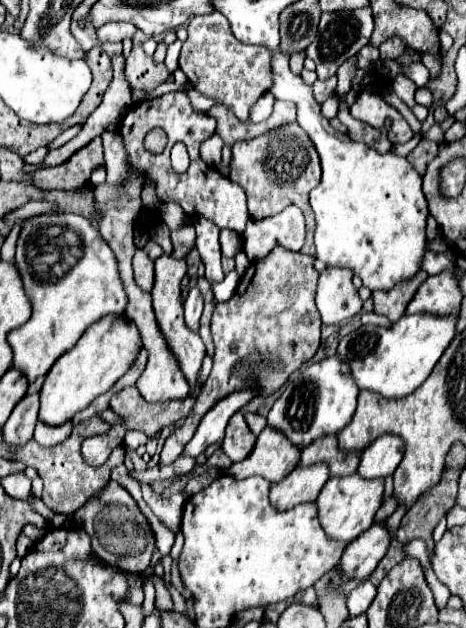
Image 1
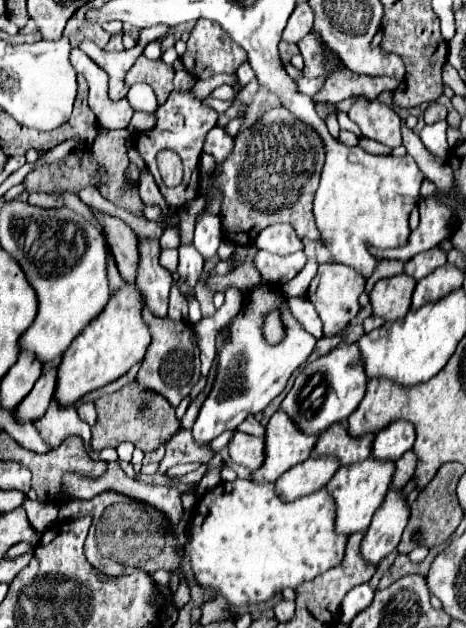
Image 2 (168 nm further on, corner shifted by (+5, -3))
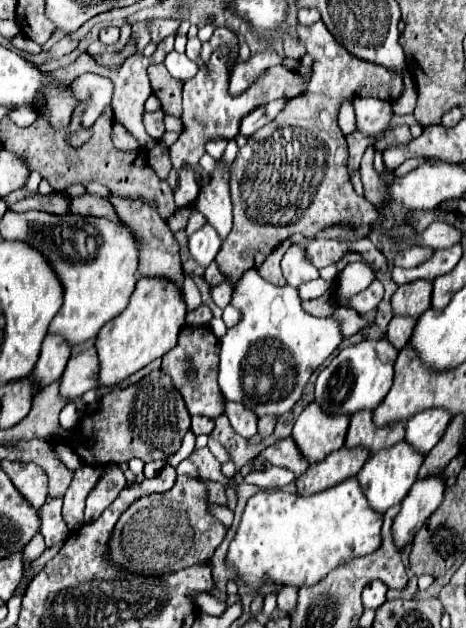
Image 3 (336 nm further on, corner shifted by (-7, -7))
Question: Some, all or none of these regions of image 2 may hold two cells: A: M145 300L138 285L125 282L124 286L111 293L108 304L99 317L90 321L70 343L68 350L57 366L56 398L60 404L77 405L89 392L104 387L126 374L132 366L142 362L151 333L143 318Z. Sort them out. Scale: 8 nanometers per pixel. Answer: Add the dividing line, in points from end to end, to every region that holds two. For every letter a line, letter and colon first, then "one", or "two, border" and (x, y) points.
A: one

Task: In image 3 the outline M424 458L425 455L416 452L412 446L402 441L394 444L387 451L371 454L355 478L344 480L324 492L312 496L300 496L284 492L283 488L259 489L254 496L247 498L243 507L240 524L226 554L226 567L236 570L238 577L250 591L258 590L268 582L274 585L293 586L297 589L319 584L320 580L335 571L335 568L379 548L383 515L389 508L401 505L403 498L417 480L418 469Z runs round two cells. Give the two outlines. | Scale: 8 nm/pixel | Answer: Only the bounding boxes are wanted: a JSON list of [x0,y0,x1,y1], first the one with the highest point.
[[355,441,425,515],[225,477,383,591]]

